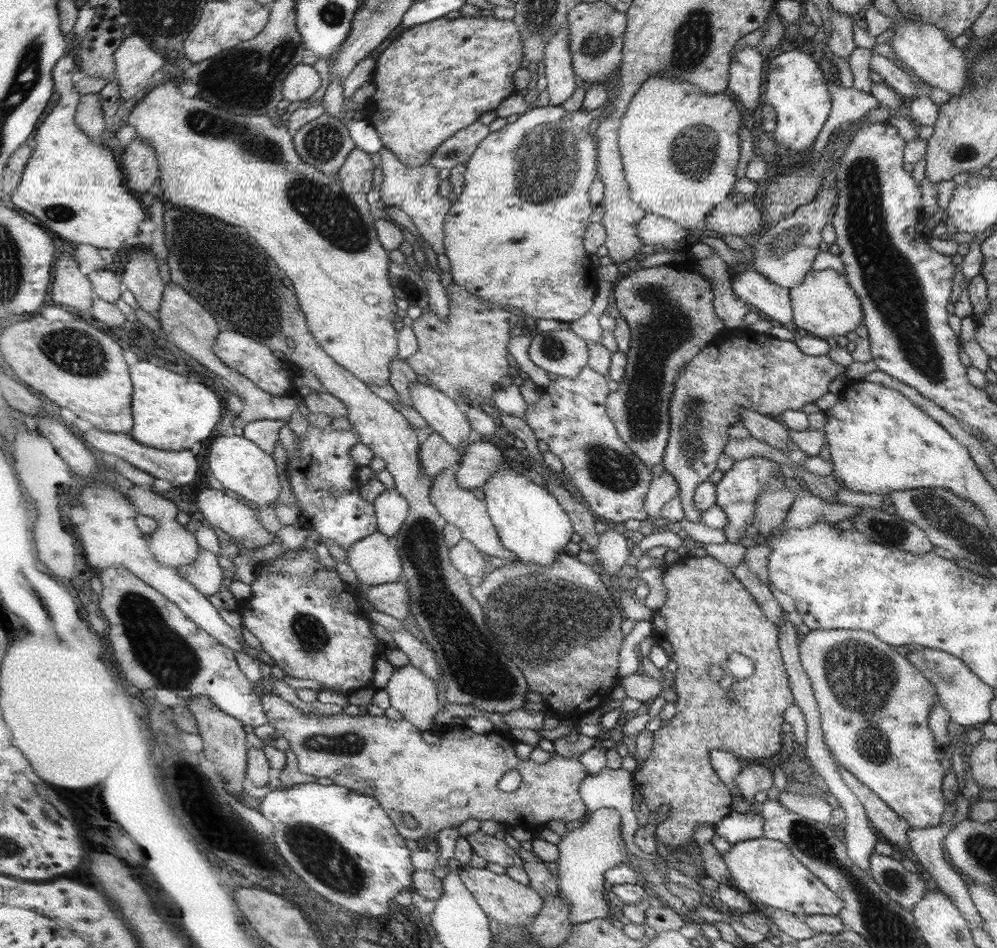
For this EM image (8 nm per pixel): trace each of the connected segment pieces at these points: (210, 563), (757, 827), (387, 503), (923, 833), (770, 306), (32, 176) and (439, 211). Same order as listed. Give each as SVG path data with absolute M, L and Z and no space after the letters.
M203 547L199 549L195 562L180 566L178 571L204 595L213 596L223 587L223 568L219 564L219 558L214 552Z
M734 811L713 826L714 834L724 838L730 845L737 841L761 837L762 827L761 816Z
M394 487L379 493L373 503L378 518L378 530L394 540L409 516L408 500Z
M958 791L955 800L955 813L951 821L944 823L943 826L928 827L923 829L909 828L907 831L907 840L911 849L911 852L916 856L919 861L920 868L927 872L928 877L934 882L935 886L940 892L942 892L956 907L963 918L966 919L970 927L981 929L981 921L971 899L969 899L969 893L967 893L967 886L959 878L957 872L953 870L951 864L947 861L945 852L942 849L943 837L961 820L968 819L968 806L969 803L963 798L962 794Z
M752 268L743 271L730 281L731 290L745 305L755 307L780 325L792 321L788 289L769 282Z
M65 55L55 66L55 90L60 95L60 101L42 122L43 126L37 130L35 136L37 150L27 166L25 180L13 194L13 204L37 216L48 229L51 228L53 232L57 232L62 239L69 242L106 248L114 252L127 250L131 245L135 245L139 224L147 218L148 212L140 197L125 186L124 172L119 170L113 152L107 147L102 151L97 148L95 146L97 143L78 125L78 106L83 95L76 88L78 71L77 56Z
M387 147L379 152L381 168L383 168L383 181L381 182L381 203L386 206L396 206L403 210L413 220L422 238L431 245L437 255L446 254L446 216L452 209L450 196L439 195L439 168L431 163L407 168L400 161L398 155Z

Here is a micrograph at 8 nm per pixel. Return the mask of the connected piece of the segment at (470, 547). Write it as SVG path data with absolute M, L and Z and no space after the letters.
M463 539L457 546L450 548L452 562L467 578L477 580L485 577L490 571L490 566L483 554L470 542Z

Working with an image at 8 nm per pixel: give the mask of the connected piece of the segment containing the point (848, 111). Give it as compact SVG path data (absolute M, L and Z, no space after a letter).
M828 79L828 89L831 93L832 101L836 104L831 107L831 112L827 117L827 122L823 123L818 137L815 138L814 145L811 146L809 161L816 159L824 149L827 139L833 130L839 128L843 122L855 122L864 118L865 114L879 106L875 97L870 93L852 90L848 92L837 82Z

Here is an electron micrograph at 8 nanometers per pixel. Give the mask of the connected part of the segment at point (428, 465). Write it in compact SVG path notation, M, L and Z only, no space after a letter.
M427 431L426 440L420 446L420 461L424 473L434 480L443 470L457 464L463 458L462 451L451 446L438 433Z

